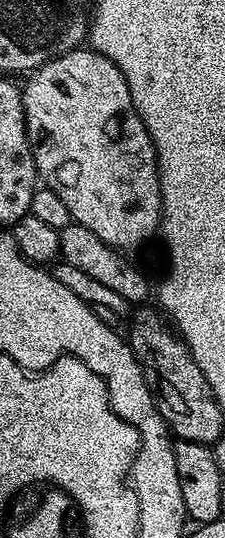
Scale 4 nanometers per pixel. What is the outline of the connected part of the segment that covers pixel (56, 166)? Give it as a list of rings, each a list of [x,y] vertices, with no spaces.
[[[78,48],[44,62],[26,78],[29,79],[23,82],[21,103],[33,162],[40,181],[67,204],[70,219],[122,252],[133,252],[129,250],[156,239],[162,215],[157,150],[131,100],[131,88],[127,88],[123,72],[98,50]]]

